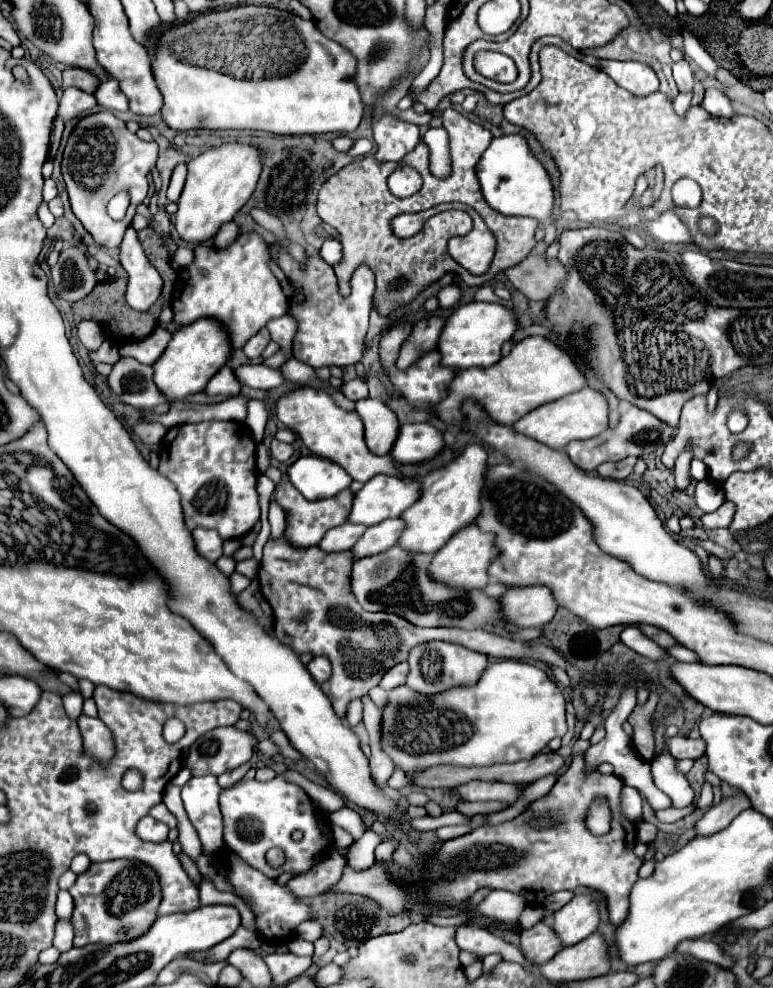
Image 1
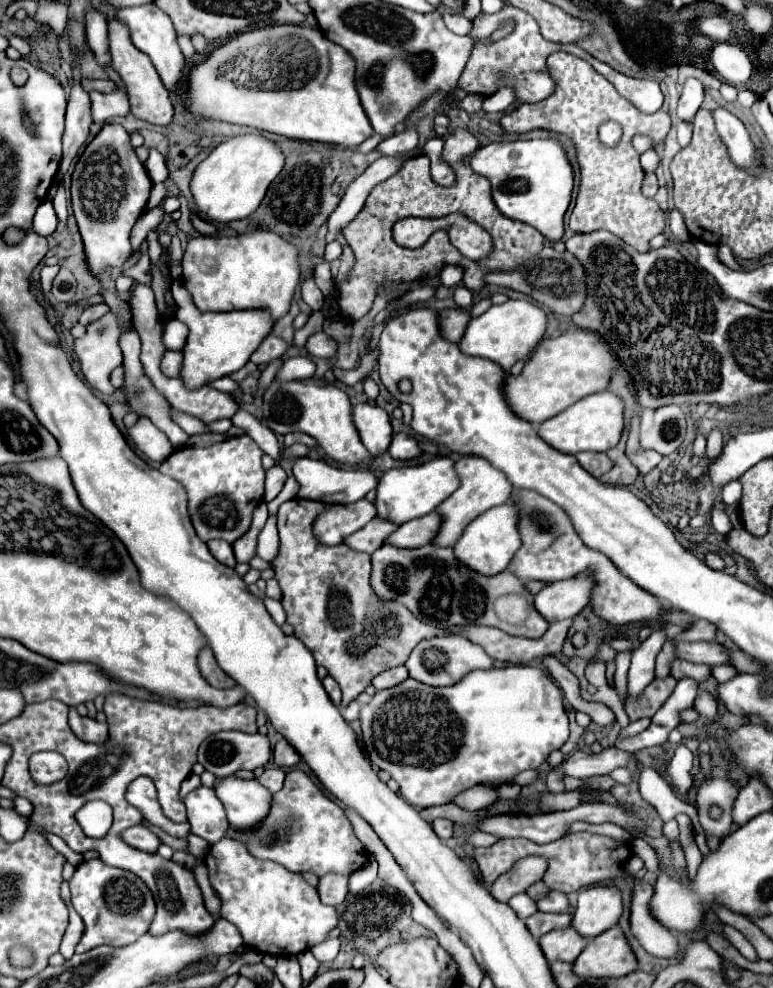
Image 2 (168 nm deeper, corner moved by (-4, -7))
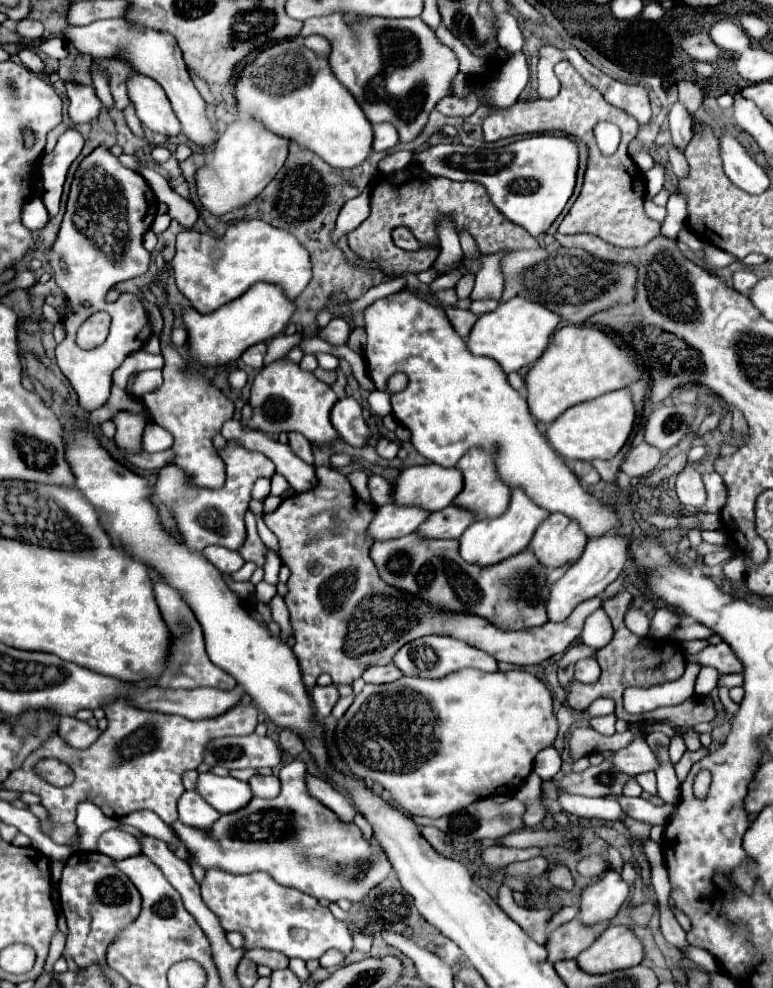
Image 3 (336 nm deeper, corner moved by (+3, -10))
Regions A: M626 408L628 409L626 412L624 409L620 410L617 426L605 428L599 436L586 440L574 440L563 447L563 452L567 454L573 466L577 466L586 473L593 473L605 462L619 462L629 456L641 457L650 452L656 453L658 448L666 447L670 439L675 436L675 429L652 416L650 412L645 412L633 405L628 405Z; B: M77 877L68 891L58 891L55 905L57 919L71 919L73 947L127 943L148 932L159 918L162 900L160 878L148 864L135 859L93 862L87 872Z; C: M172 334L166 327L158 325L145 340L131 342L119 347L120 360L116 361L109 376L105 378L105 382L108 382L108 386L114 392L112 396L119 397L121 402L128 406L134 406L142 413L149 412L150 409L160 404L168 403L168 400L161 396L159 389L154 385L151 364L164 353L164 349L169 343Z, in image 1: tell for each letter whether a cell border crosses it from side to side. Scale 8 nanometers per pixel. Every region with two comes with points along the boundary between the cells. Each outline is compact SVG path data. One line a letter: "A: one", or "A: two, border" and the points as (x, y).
A: one
B: two, border (66, 891), (70, 894), (73, 901), (71, 918)
C: two, border (121, 357), (133, 357), (140, 362), (150, 365)

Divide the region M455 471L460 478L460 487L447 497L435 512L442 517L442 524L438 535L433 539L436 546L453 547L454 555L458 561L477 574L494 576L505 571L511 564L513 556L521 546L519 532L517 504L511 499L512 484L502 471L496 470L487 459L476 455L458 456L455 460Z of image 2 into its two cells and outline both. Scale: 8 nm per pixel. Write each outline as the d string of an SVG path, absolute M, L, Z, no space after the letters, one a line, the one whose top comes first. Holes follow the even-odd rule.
M476 455L458 456L455 460L455 471L460 478L460 487L435 509L435 512L442 517L438 535L433 539L433 542L439 547L453 547L462 536L464 528L473 519L489 509L509 501L513 492L512 484L506 475L502 471L496 470L496 467L483 457Z
M511 498L503 505L493 507L473 519L464 528L462 536L453 546L454 555L458 561L477 574L494 576L505 571L511 564L513 556L521 546L521 535L519 532L517 504Z

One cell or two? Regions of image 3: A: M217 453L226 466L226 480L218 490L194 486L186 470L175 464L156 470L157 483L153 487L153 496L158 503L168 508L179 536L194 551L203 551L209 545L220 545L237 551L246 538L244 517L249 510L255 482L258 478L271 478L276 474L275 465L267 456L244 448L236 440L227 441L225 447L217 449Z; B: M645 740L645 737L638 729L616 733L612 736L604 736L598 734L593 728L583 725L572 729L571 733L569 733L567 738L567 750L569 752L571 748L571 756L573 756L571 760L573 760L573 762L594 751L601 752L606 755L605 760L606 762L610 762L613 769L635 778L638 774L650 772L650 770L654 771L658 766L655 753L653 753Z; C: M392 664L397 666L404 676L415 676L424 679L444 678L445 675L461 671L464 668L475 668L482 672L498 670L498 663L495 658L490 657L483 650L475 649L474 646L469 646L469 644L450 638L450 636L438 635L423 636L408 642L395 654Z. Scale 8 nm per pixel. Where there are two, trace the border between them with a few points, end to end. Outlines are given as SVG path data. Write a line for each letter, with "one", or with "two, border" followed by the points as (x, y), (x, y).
A: one
B: two, border (634, 731), (638, 734), (627, 745), (610, 752), (606, 756)
C: one

